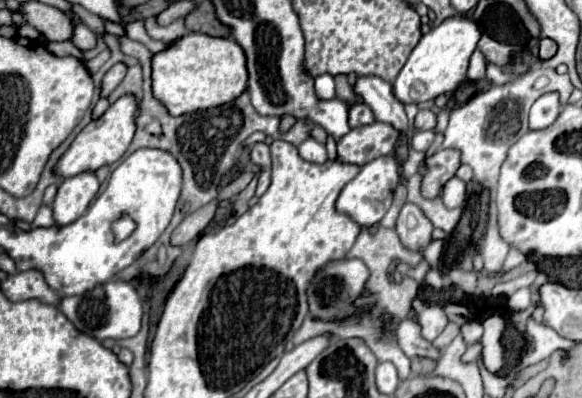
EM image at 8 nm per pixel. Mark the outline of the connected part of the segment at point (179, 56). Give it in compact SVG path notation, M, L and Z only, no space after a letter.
M186 33L172 41L170 47L162 49L152 57L152 93L158 101L162 101L170 115L186 115L200 109L218 107L234 101L248 83L246 71L246 55L238 43L226 37L210 37L204 33Z

